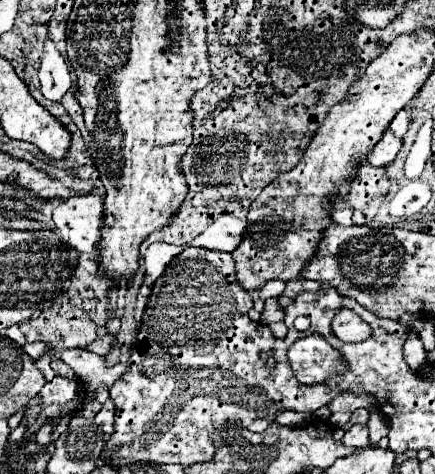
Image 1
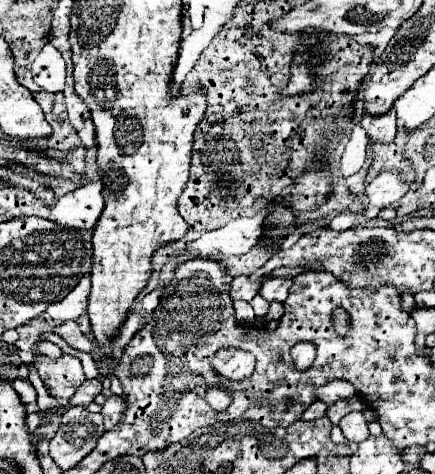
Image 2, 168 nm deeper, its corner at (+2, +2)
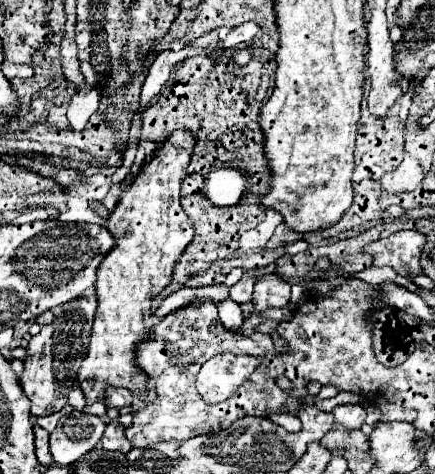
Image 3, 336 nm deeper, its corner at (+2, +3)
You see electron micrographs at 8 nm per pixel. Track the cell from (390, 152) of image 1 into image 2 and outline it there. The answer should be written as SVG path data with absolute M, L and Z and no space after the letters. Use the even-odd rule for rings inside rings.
M389 110L389 114L371 118L369 114L363 114L361 126L365 128L371 144L391 144L395 140L395 110Z

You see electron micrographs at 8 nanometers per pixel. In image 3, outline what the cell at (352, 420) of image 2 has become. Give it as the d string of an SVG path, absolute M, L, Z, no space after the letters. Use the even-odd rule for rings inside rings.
M351 403L337 405L333 409L333 415L335 415L335 421L345 425L347 429L359 429L365 421L365 409L361 405L351 405Z

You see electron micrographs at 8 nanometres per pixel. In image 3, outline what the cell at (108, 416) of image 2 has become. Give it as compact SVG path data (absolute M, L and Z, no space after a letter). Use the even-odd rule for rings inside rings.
M115 419L107 425L99 445L103 449L109 449L109 451L121 451L121 453L129 453L133 449L133 445L125 439L125 427Z

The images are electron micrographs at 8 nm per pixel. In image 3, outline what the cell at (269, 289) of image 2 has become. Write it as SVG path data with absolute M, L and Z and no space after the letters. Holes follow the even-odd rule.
M277 275L259 277L251 295L253 313L259 315L269 307L285 307L289 303L289 291L291 285Z

